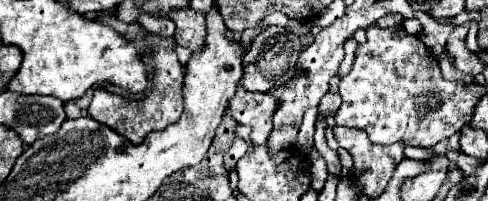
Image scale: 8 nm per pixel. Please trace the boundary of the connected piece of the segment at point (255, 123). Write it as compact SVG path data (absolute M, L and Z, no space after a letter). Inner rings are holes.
M240 86L230 100L232 118L238 120L238 124L248 124L252 128L254 144L264 144L272 134L272 116L276 108L278 100L272 94L248 92L244 86Z

